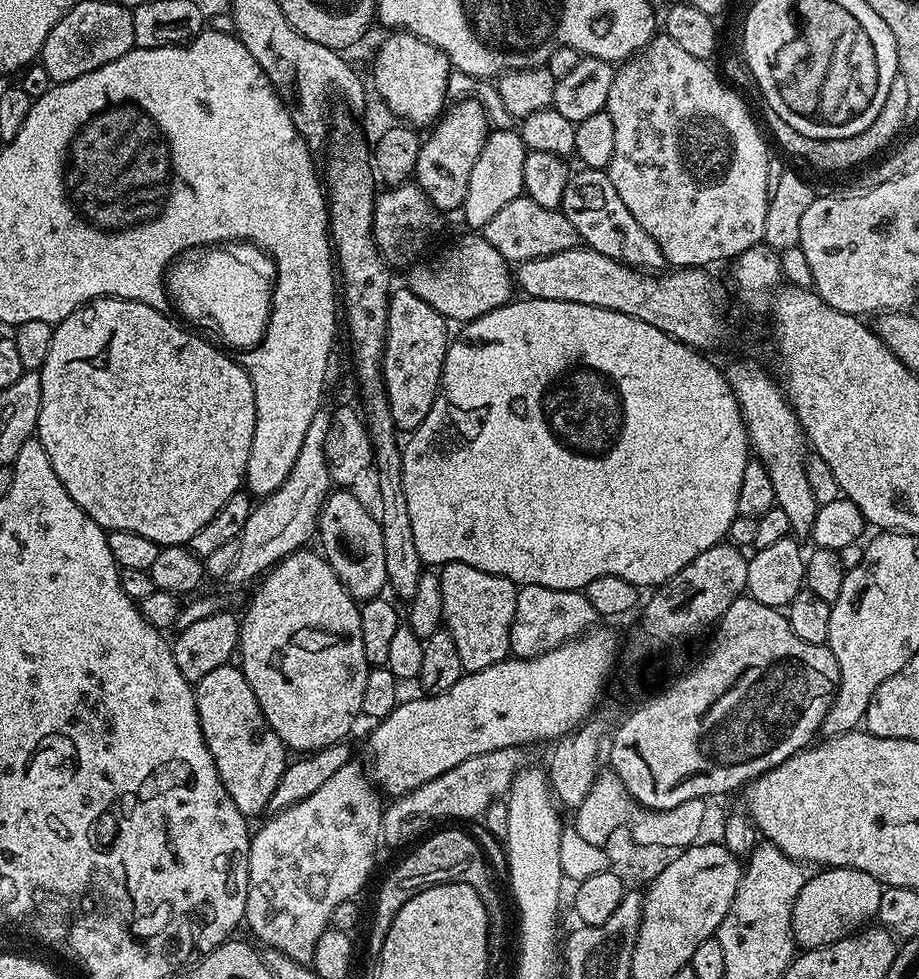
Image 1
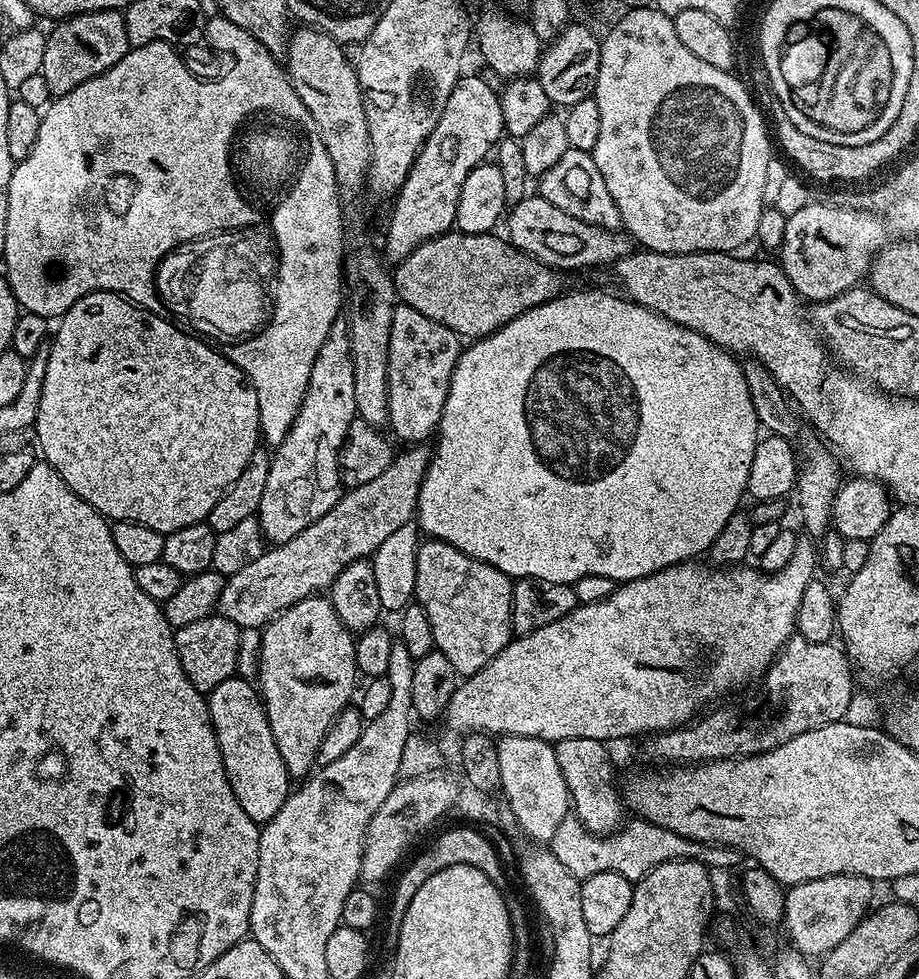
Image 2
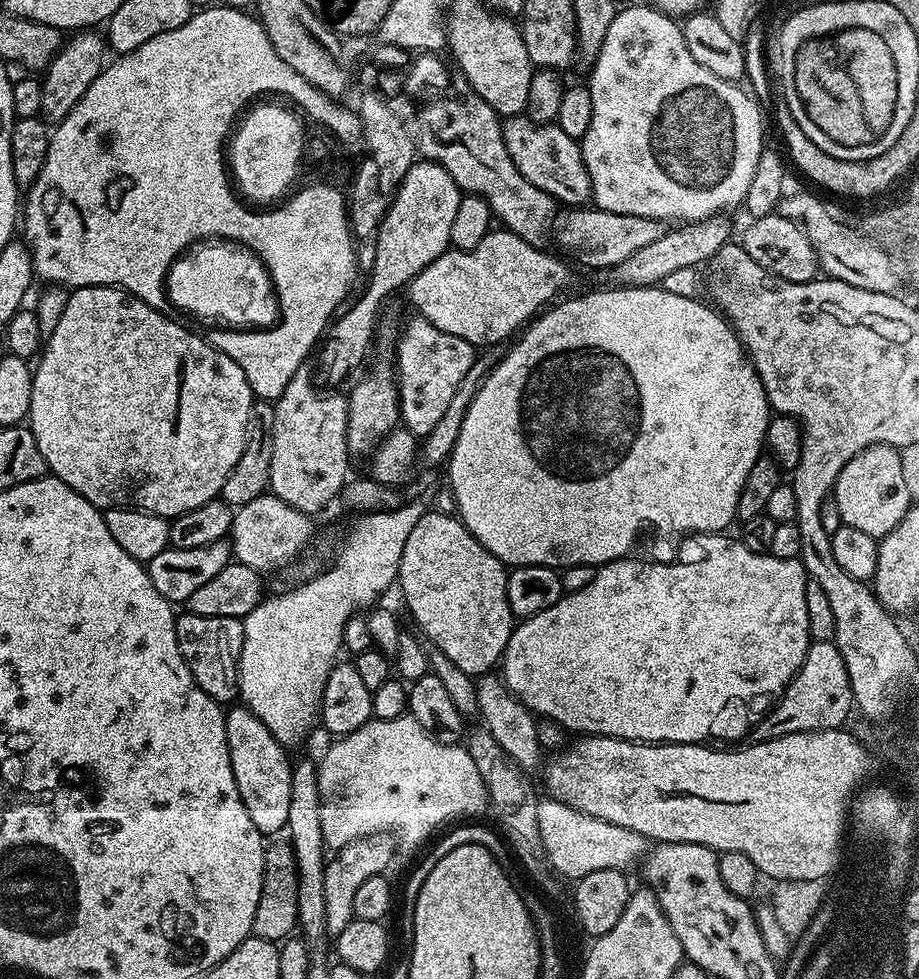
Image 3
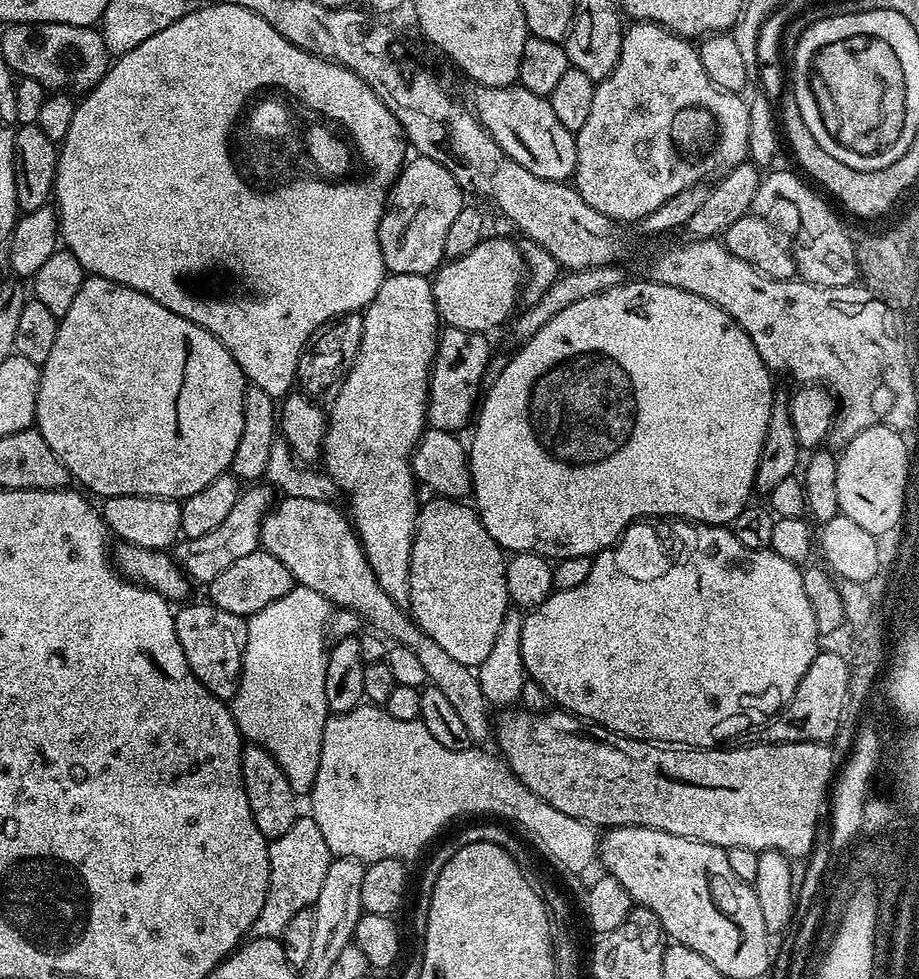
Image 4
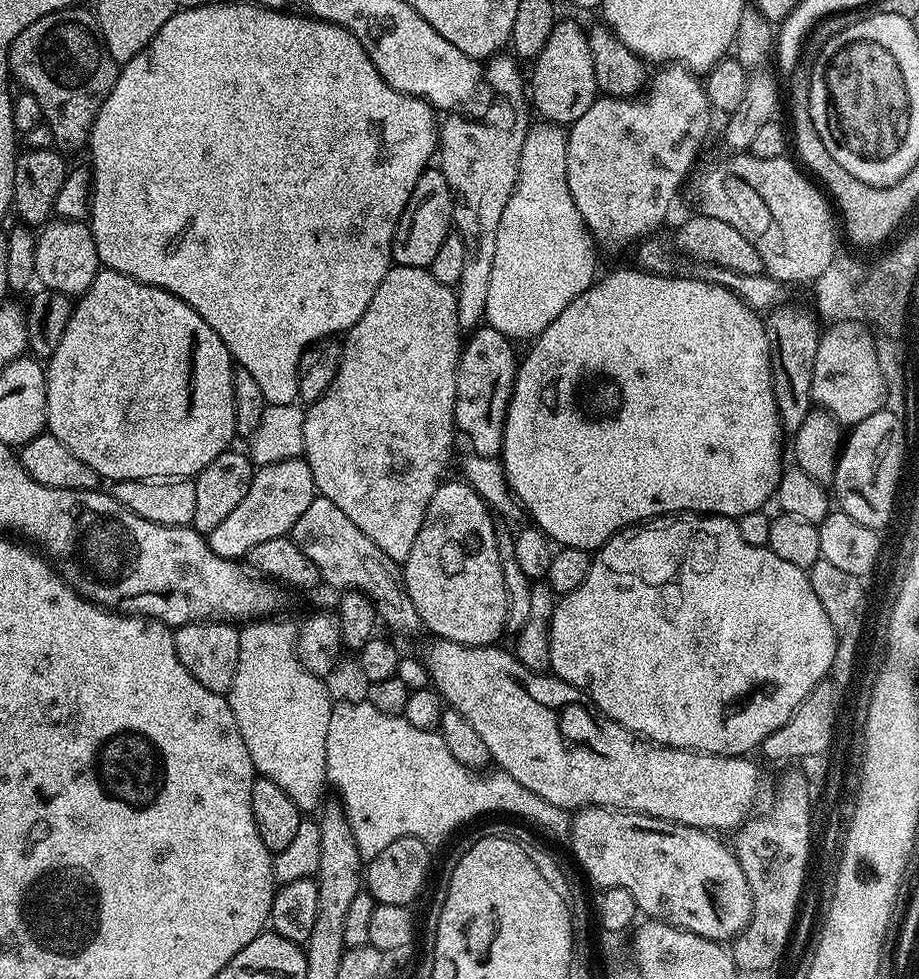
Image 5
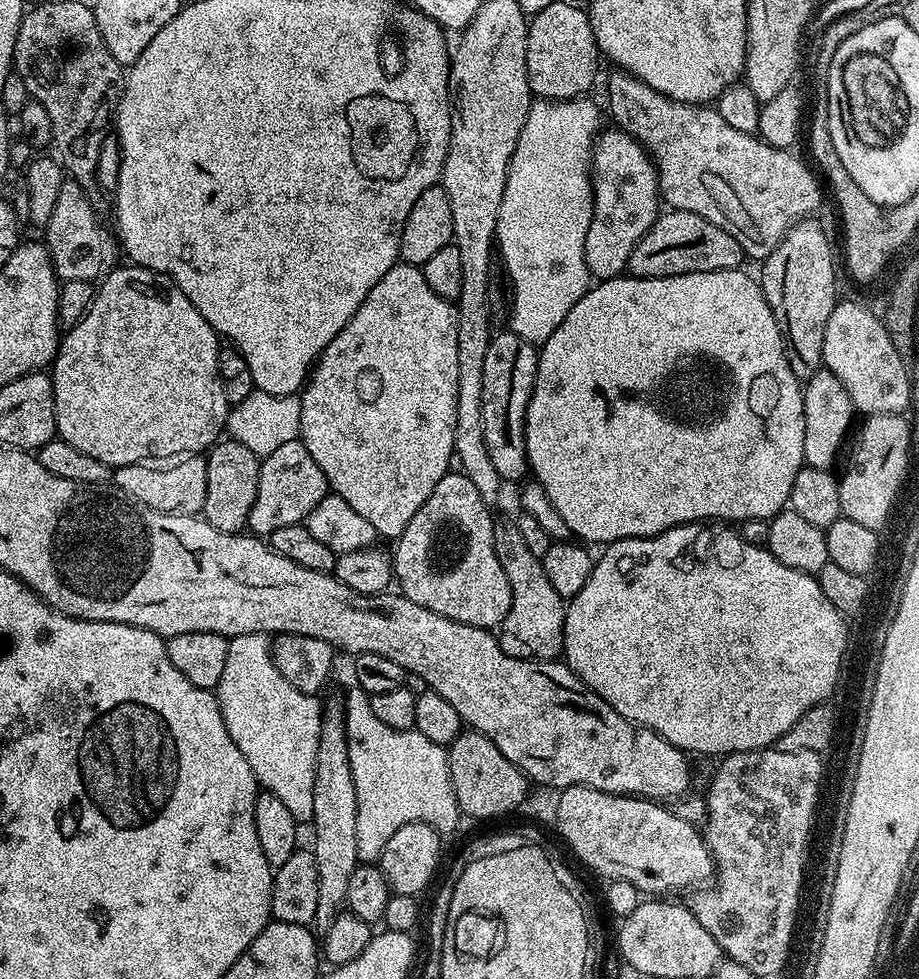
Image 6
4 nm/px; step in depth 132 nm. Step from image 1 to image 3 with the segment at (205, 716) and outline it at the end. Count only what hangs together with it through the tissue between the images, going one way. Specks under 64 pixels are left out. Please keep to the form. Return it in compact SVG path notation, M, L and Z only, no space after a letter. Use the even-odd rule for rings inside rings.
M232 706L225 711L224 721L226 722L226 742L228 743L228 749L230 750L230 766L234 770L234 782L238 786L238 794L242 798L242 802L246 806L246 814L250 814L250 822L254 822L254 826L258 826L258 830L265 834L271 834L271 832L283 833L288 826L288 819L290 818L290 778L292 777L292 765L293 761L288 760L285 745L278 742L278 738L274 738L274 734L270 734L270 730L266 730L266 726L262 726L262 722L255 714L250 711L249 708L243 706Z

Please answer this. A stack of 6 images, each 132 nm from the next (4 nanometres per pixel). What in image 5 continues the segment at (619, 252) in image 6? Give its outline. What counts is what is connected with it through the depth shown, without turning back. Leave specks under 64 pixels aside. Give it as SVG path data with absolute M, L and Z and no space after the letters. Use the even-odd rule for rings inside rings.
M675 62L661 68L664 68L661 72L653 76L651 73L643 92L631 98L601 95L567 129L566 174L570 194L597 245L605 244L608 248L635 245L655 233L652 231L667 218L672 199L683 186L712 128L714 109L701 77Z

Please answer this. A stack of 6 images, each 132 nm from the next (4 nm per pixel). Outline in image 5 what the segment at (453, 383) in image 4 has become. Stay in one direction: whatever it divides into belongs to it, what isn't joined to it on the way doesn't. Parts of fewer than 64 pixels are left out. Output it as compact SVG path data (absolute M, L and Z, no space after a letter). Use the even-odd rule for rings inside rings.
M481 326L471 333L472 336L463 341L460 349L460 361L456 371L456 401L454 402L454 418L457 429L468 435L472 443L471 451L478 456L499 457L502 438L504 437L504 415L508 409L508 403L512 397L512 387L516 381L516 369L518 367L518 352L514 349L513 341L508 337L498 334L498 330Z

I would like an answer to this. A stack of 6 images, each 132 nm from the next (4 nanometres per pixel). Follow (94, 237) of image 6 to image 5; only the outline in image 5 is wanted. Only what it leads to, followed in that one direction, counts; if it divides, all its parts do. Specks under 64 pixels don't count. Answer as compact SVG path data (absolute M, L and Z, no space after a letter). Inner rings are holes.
M53 219L43 225L36 236L36 249L34 250L35 279L41 280L43 287L50 292L60 292L64 296L79 297L94 282L96 275L102 271L102 265L98 258L98 250L94 246L94 234L91 227L82 220Z

